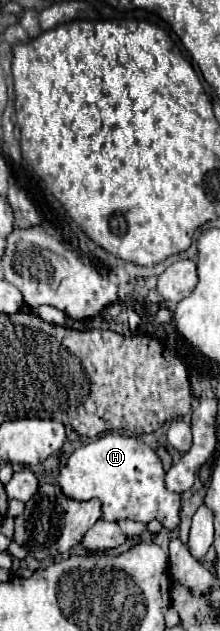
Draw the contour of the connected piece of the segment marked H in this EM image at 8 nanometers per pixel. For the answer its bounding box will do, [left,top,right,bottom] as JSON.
[55,434,179,528]

